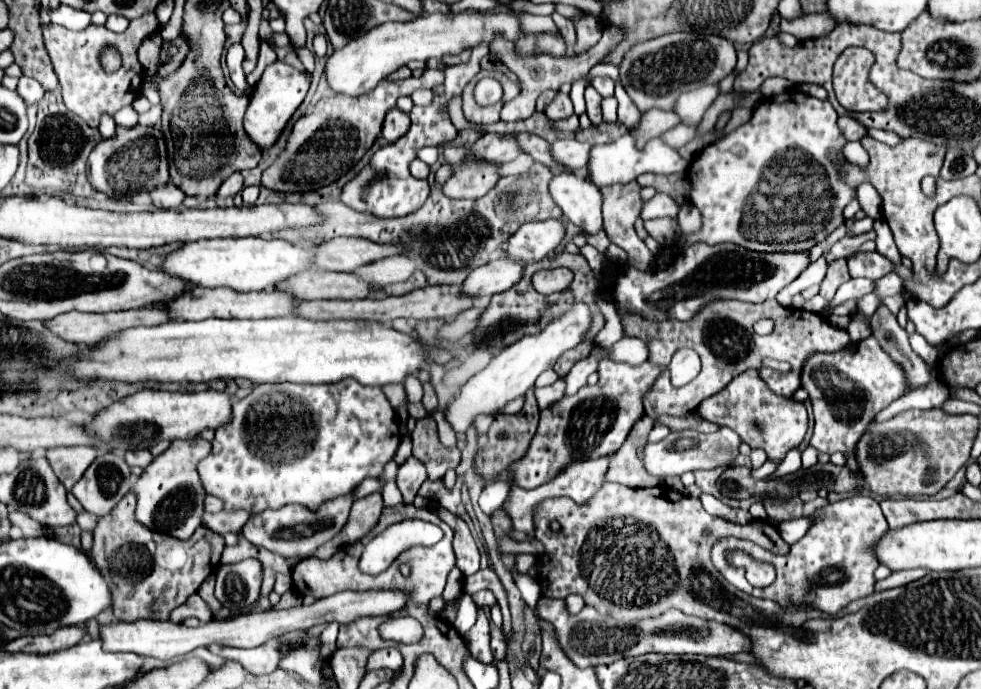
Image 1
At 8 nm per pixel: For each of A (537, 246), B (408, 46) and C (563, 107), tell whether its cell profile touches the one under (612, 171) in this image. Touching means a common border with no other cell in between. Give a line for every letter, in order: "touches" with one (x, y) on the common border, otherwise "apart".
A: apart
B: apart
C: apart

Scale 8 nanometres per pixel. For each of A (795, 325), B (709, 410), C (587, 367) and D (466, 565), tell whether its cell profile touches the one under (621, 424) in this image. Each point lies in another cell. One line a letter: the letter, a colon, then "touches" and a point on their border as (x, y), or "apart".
A: touches (653, 383)
B: apart
C: touches (576, 392)
D: apart

